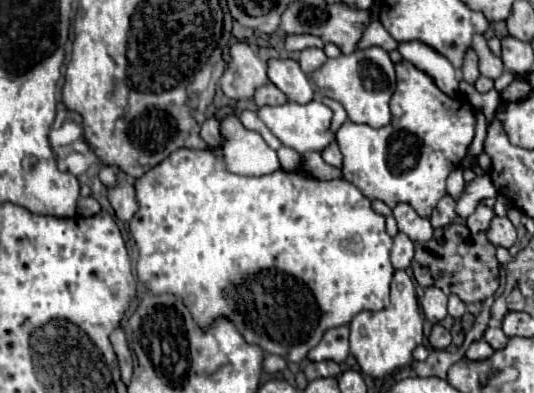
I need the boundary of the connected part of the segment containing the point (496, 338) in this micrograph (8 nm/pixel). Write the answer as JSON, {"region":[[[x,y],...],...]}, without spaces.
{"region":[[[488,328],[488,330],[484,332],[484,340],[486,340],[494,350],[502,350],[502,348],[506,346],[506,342],[508,342],[506,334],[502,332],[502,328]]]}

